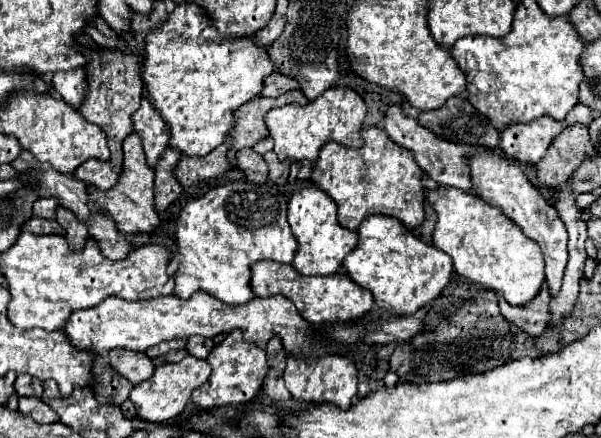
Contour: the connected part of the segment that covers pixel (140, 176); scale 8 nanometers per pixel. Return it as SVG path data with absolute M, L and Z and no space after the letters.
M132 133L124 139L122 145L124 151L124 163L122 163L122 173L118 177L118 183L110 191L100 191L96 187L86 187L88 191L88 207L98 213L104 211L116 225L120 233L146 233L152 231L160 219L154 209L154 199L152 199L152 181L154 181L154 171L146 165L142 145L138 141L138 135Z

